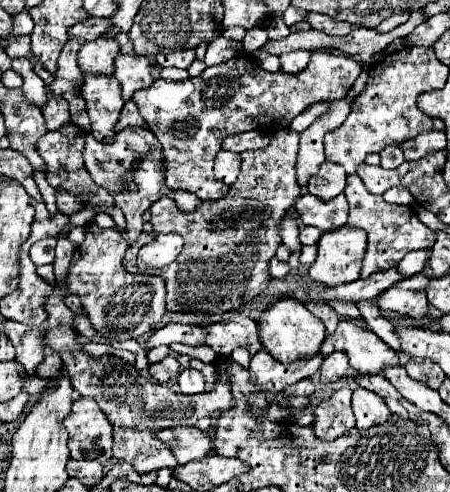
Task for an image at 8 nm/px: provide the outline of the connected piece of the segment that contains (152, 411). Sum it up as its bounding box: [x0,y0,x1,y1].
[44,328,236,430]

